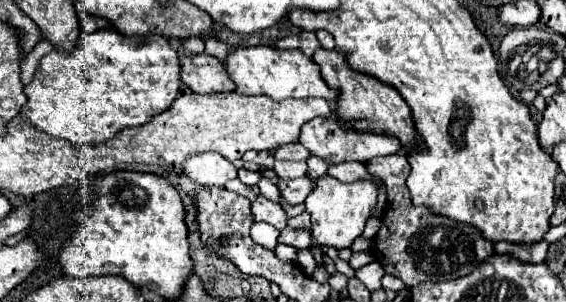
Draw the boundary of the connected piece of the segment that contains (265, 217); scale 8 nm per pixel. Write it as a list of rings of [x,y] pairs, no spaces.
[[[261,194],[257,196],[255,202],[251,202],[251,212],[253,212],[253,220],[267,222],[267,224],[275,226],[277,230],[283,230],[287,226],[287,214],[285,214],[285,210],[279,204],[267,200]]]

